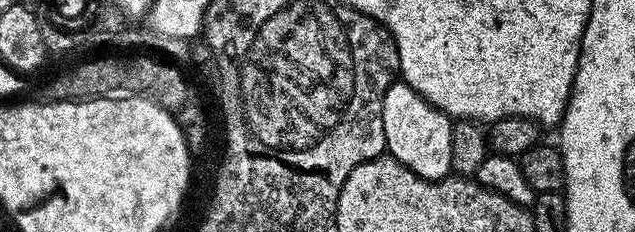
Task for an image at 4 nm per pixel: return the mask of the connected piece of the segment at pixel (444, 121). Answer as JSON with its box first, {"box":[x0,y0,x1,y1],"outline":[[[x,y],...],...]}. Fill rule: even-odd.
{"box":[383,83,452,181],"outline":[[[402,83],[391,85],[383,100],[383,122],[386,152],[409,167],[409,171],[426,181],[442,181],[451,173],[452,118],[417,95],[417,91]]]}

